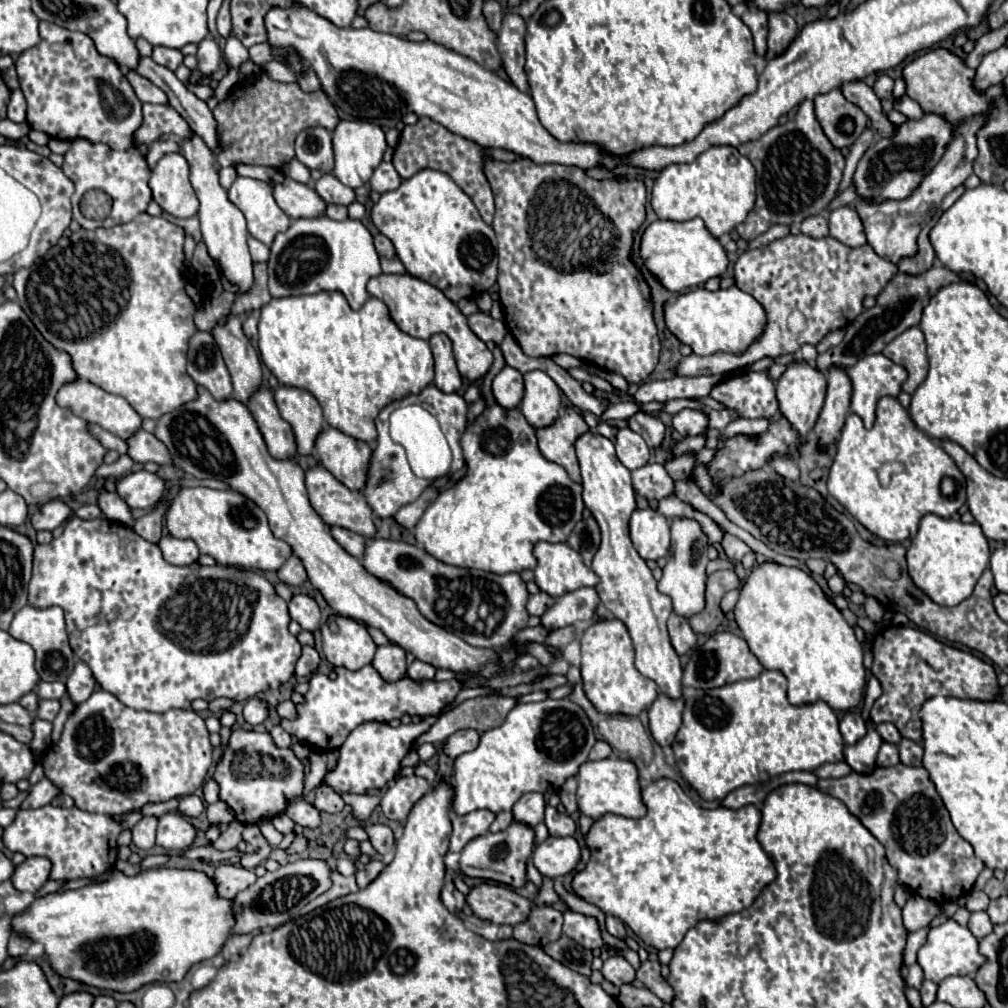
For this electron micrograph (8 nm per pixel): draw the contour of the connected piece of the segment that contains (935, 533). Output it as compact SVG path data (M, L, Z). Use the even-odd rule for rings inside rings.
M926 514L920 520L918 534L908 548L906 560L908 572L916 586L920 586L936 604L958 606L972 594L978 578L986 570L990 562L990 548L982 528L976 522L964 524L960 520Z

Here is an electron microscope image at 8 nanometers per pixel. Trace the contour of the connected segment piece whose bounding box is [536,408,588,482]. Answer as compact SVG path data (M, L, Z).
M566 408L564 416L560 416L552 426L536 430L538 446L544 458L560 464L574 482L580 482L580 467L574 442L576 434L584 434L584 430L588 430L584 418L578 416L578 412L572 408Z

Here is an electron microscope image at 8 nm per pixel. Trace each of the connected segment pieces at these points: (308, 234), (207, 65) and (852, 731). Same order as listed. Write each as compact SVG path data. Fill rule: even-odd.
M298 218L292 226L278 234L270 246L268 260L268 286L274 298L316 294L322 290L338 290L346 296L352 310L358 310L366 300L366 284L370 278L382 274L380 256L374 248L372 234L360 220L330 220L320 218ZM328 258L328 260L324 260Z
M204 38L198 46L196 58L198 58L198 70L202 74L212 74L212 72L216 72L218 64L222 62L222 52L212 38Z
M848 712L840 722L840 732L846 744L856 744L860 738L866 736L866 722L862 720L860 714Z

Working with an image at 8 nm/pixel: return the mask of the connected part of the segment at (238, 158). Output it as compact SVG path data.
M260 74L252 84L236 88L224 102L214 110L214 120L218 124L222 150L216 154L220 166L250 164L250 166L272 166L282 168L294 158L296 136L314 126L334 130L340 116L332 102L328 102L322 90L306 94L298 84L282 84Z

